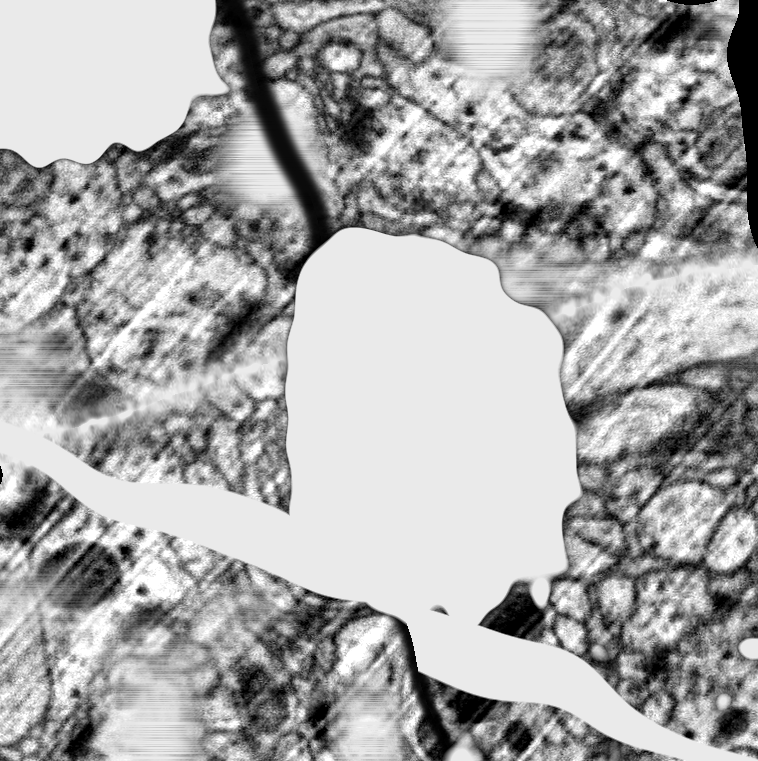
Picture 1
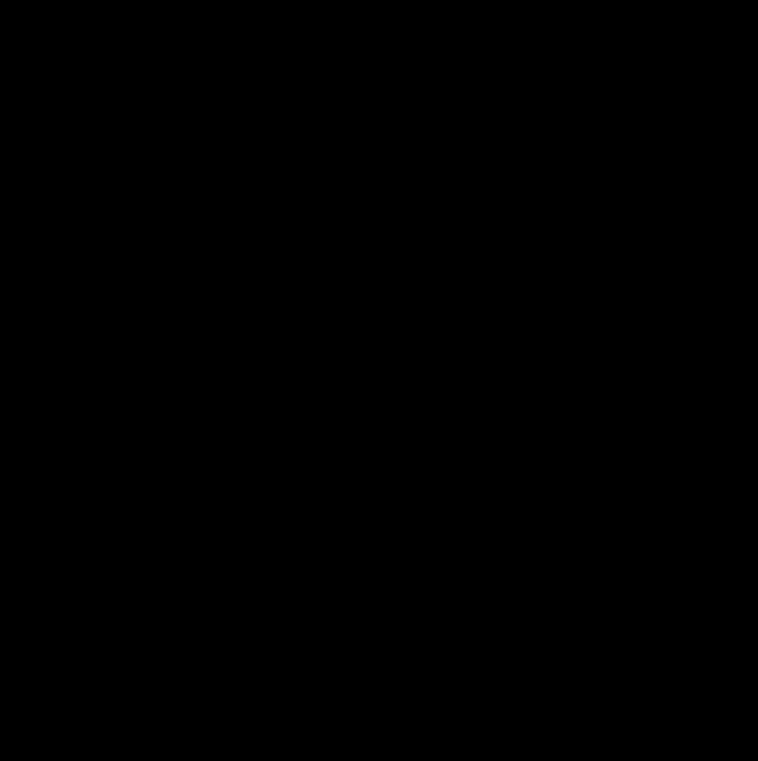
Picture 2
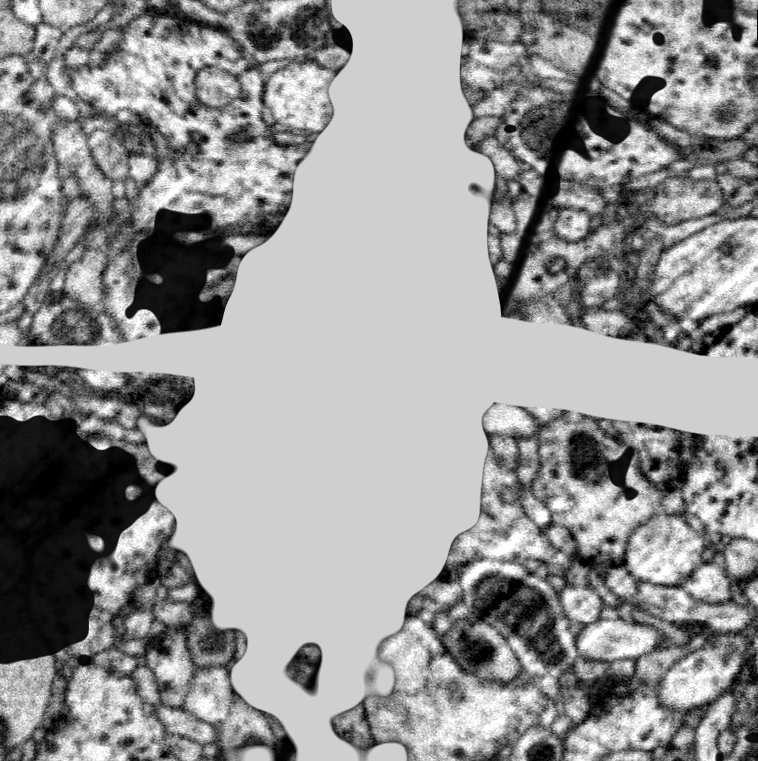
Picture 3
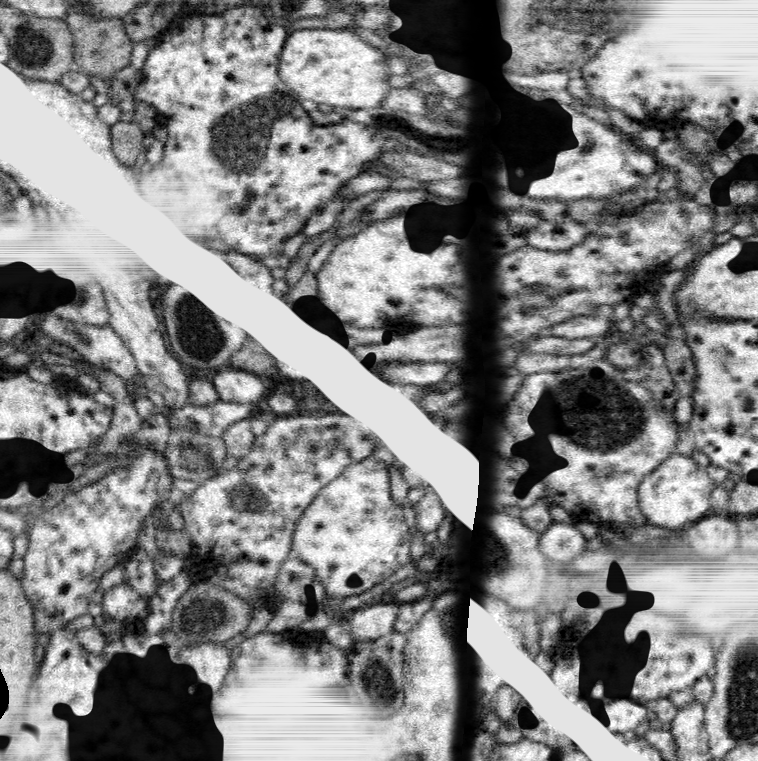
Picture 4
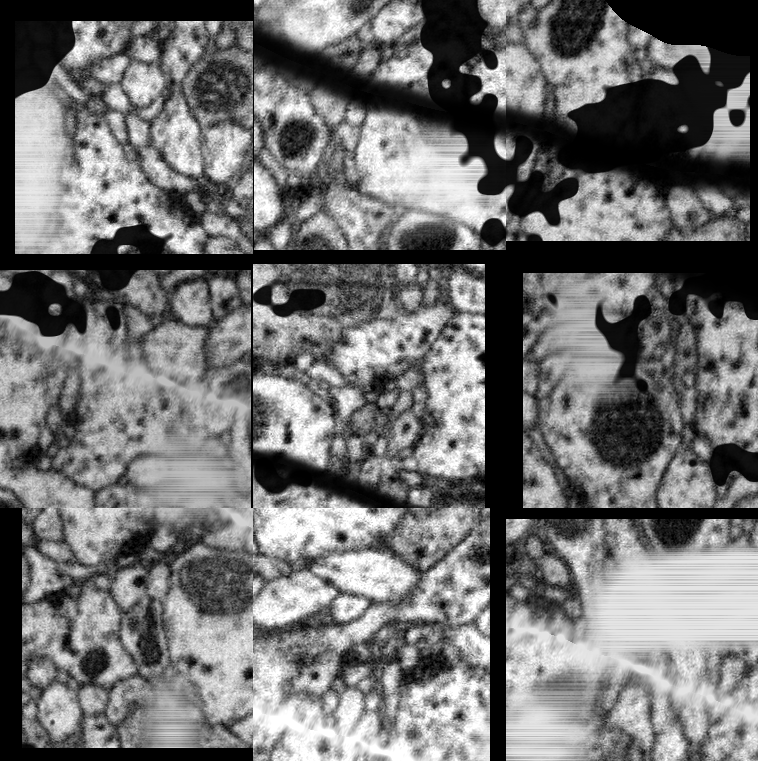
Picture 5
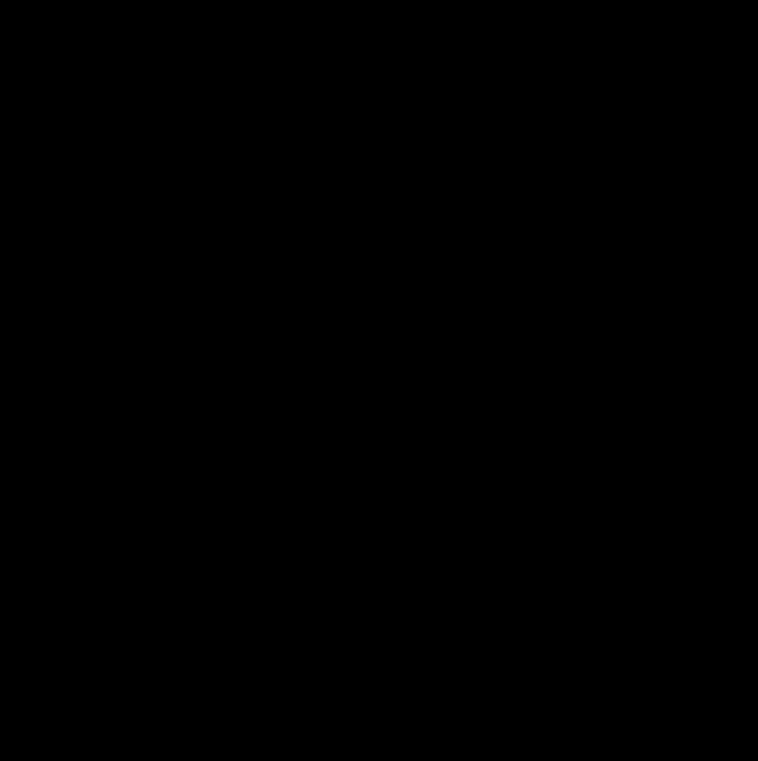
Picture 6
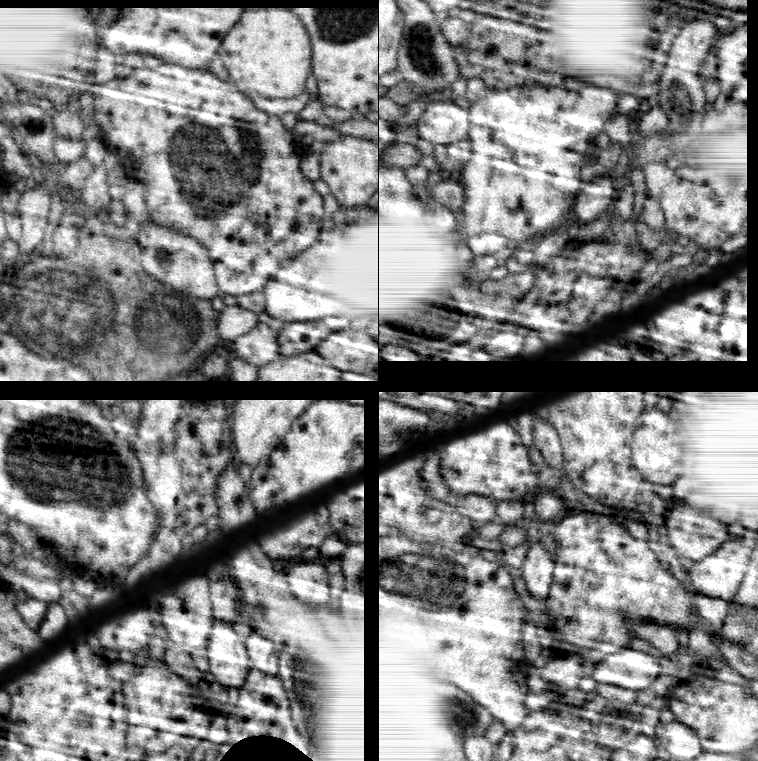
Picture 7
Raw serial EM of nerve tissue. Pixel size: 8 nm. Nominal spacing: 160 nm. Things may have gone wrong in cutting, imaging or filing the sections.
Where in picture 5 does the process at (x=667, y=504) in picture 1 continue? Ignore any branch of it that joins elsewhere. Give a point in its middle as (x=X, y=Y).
(x=687, y=494)

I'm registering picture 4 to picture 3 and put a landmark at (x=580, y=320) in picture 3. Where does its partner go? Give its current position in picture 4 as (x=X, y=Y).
(x=574, y=356)

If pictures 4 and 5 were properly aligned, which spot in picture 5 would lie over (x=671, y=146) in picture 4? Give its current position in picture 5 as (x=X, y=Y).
(x=388, y=441)

